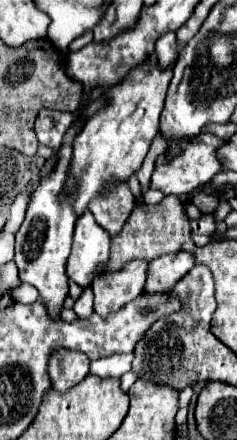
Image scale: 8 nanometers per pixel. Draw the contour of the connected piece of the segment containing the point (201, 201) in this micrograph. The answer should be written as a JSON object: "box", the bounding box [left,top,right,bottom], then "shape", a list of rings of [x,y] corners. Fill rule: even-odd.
{"box":[191,191,219,213],"shape":[[[203,191],[195,193],[195,197],[191,197],[191,201],[195,203],[199,210],[206,210],[206,213],[213,213],[217,208],[219,199],[212,195],[207,195]]]}

